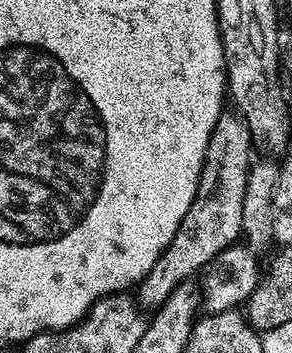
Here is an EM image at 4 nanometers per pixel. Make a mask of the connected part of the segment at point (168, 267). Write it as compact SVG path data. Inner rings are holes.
M225 111L208 143L194 202L186 218L182 218L170 246L162 250L148 275L139 283L148 288L148 296L168 297L179 282L193 275L191 272L207 268L215 256L241 239L242 198L246 198L248 169L254 160L252 146L251 131L241 117L235 111Z

